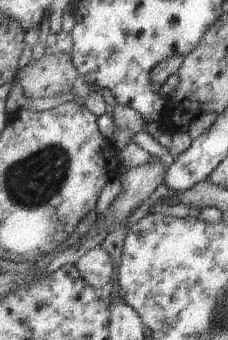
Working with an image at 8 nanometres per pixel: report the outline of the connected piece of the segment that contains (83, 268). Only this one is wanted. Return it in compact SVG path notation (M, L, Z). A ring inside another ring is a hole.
M101 245L88 250L77 262L77 268L85 280L98 291L111 282L113 274L113 257L105 252Z

